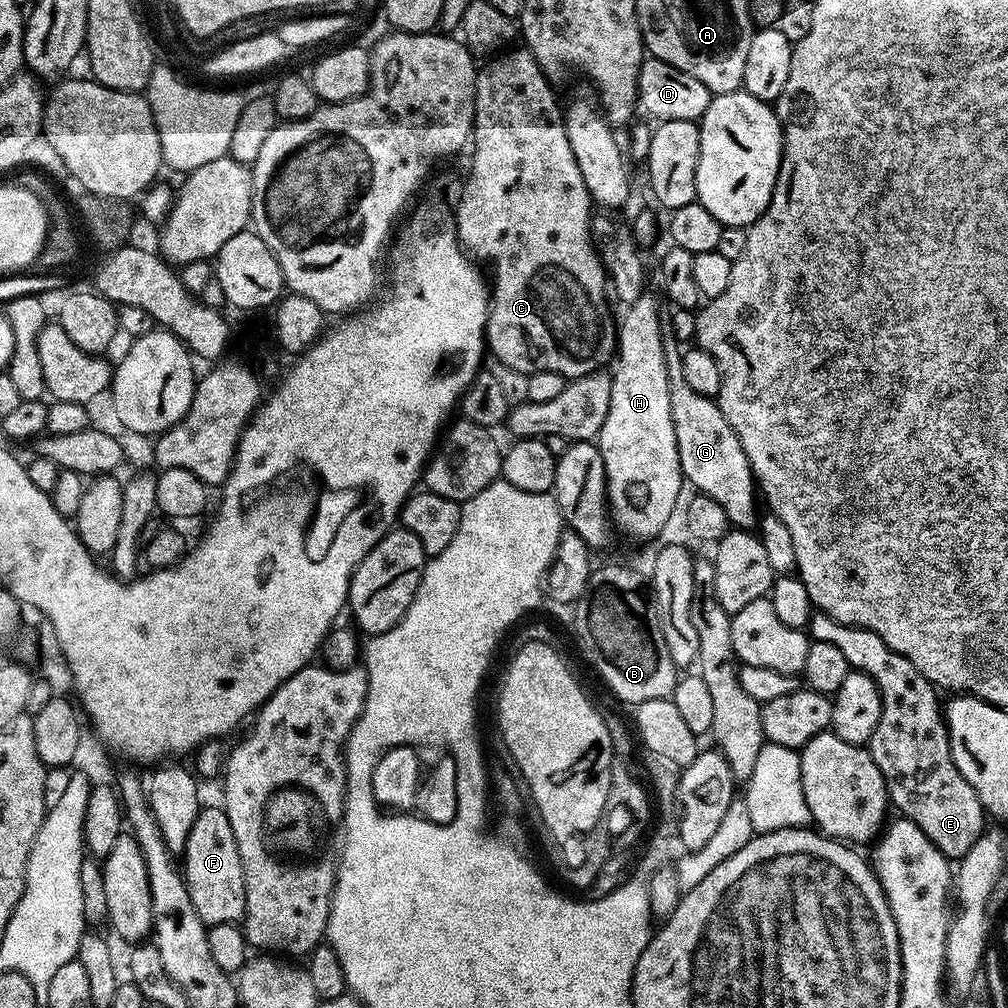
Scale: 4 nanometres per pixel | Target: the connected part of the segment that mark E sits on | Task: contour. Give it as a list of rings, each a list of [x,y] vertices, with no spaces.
[[[817,611],[808,621],[806,632],[812,640],[830,642],[830,646],[838,646],[849,669],[864,672],[878,686],[882,698],[882,714],[866,747],[871,752],[878,770],[882,770],[891,807],[895,811],[897,808],[900,811],[897,813],[903,819],[914,822],[914,826],[918,826],[918,830],[922,830],[922,834],[926,834],[926,838],[930,838],[930,842],[934,842],[934,846],[938,846],[940,853],[947,856],[949,861],[963,860],[970,846],[974,846],[974,842],[978,842],[978,838],[986,831],[986,813],[978,794],[970,786],[970,782],[962,778],[958,766],[954,766],[952,761],[948,725],[944,723],[942,700],[940,704],[939,698],[936,697],[937,689],[916,669],[910,658],[890,650],[890,646],[886,646],[886,642],[882,642],[876,632],[857,628],[854,624],[843,624],[822,611]]]

